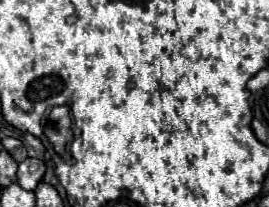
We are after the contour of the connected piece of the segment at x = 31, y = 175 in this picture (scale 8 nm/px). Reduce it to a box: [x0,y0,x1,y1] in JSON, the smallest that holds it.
[18,158,46,190]

